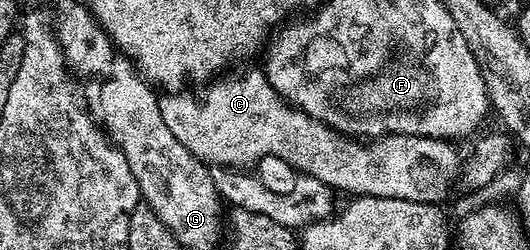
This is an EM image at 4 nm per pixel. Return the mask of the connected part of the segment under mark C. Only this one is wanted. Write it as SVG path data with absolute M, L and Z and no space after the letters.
M261 67L246 72L243 76L223 75L214 78L205 85L198 97L190 90L170 90L159 95L160 115L168 130L185 146L190 153L208 166L221 166L230 169L249 169L249 164L271 156L274 160L283 160L295 173L311 175L333 189L335 193L350 192L351 197L375 196L376 198L400 198L408 202L421 204L443 203L442 199L455 187L460 175L460 156L455 145L448 140L437 140L427 136L405 136L391 134L370 138L363 142L358 138L343 136L327 124L321 124L306 112L291 106L266 80Z

